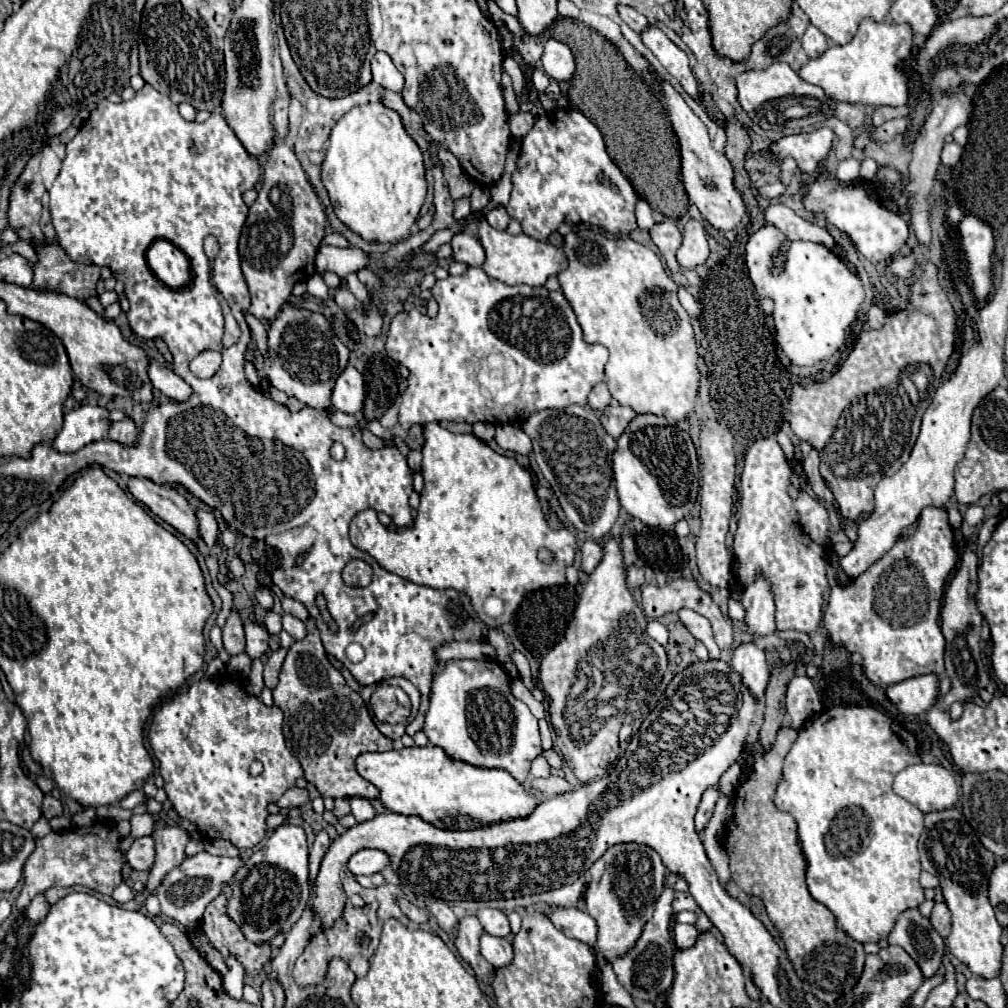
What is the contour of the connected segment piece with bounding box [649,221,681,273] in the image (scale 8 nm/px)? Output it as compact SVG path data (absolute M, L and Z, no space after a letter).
M671 221L655 223L655 225L649 229L649 233L651 233L653 243L655 243L657 249L661 251L667 267L669 267L673 273L677 273L677 271L681 269L679 263L677 263L677 259L675 259L675 251L677 251L679 245L681 245L681 231L677 229L677 225L671 223Z

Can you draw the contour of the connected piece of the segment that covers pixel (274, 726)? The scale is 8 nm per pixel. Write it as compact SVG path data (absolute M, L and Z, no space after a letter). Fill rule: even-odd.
M227 677L221 681L201 681L195 683L187 695L177 695L173 701L165 703L153 717L149 729L149 743L159 759L161 777L165 779L167 797L173 809L193 821L201 835L209 839L227 839L235 847L251 849L265 837L265 817L269 815L267 805L277 803L277 799L303 777L299 761L289 753L285 737L281 733L283 713L277 707L267 707L257 697L247 695L237 679ZM259 759L265 771L259 777L249 775L249 765Z

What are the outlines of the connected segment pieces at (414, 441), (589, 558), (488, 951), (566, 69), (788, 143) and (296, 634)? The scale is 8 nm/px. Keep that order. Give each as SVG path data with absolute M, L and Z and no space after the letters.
M413 425L407 433L407 445L411 449L421 449L423 447L423 427L421 425Z
M587 539L583 543L583 547L581 547L581 567L583 567L583 571L591 573L599 565L601 557L603 557L601 545L597 541L593 541L593 539Z
M481 933L481 955L493 965L493 967L503 967L509 965L513 959L513 945L509 939L493 937L489 933Z
M547 39L543 43L541 65L543 65L543 71L557 83L569 81L575 71L575 59L571 49L565 43L559 43L555 39Z
M821 127L813 133L787 135L769 145L769 153L777 163L783 163L787 157L793 157L799 169L817 169L819 163L827 157L835 133L829 127Z
M283 613L283 629L293 637L293 639L303 639L307 635L307 629L305 629L305 623L293 615L287 615Z

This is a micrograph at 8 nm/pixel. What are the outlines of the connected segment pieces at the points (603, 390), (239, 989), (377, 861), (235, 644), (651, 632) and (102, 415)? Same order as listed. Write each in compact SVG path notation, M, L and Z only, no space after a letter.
M597 383L589 393L589 407L595 411L603 411L609 403L611 403L611 393L607 389L607 383Z
M229 955L229 959L225 959L227 967L229 967L229 973L223 977L223 987L225 991L235 997L235 999L241 999L243 995L243 975L245 975L245 969L241 967L241 963L237 963L237 957L235 955Z
M361 849L347 863L353 875L373 875L377 871L383 871L387 865L389 865L389 855L379 849Z
M231 611L223 627L223 647L231 657L245 651L245 633L243 633L243 623L237 611Z
M649 621L649 623L647 623L647 635L649 635L651 639L655 639L659 645L667 645L669 633L667 633L665 625L661 625L659 621Z
M79 405L73 411L65 413L65 421L57 437L53 439L53 447L61 453L73 453L85 447L91 441L99 441L107 437L109 431L109 409L99 405Z

